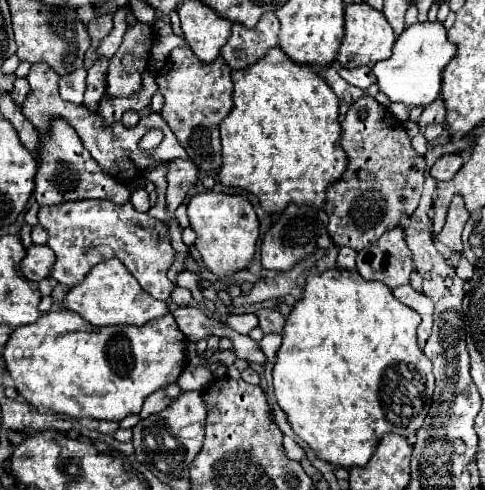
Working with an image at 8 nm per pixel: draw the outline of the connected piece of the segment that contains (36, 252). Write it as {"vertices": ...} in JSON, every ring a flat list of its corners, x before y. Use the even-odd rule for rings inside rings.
{"vertices":[[32,245,26,249,26,257,20,263,22,275,30,281,42,281,50,275,50,267,54,263,54,253,48,245]]}

